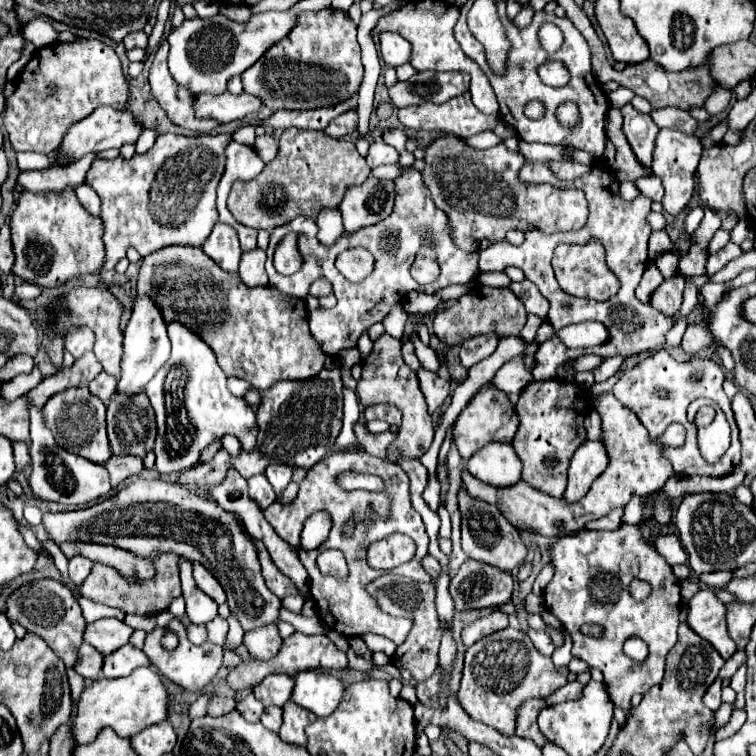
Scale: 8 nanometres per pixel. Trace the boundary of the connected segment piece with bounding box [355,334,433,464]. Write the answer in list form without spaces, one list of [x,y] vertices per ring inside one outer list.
[[[383,334],[375,344],[369,354],[369,358],[363,362],[363,376],[355,388],[357,398],[363,408],[371,404],[387,403],[396,406],[403,412],[403,426],[399,432],[399,438],[387,448],[387,460],[389,462],[399,462],[399,454],[405,458],[419,458],[419,454],[425,454],[427,448],[433,442],[433,426],[431,426],[431,416],[427,412],[425,398],[419,390],[417,374],[403,362],[401,358],[401,340],[391,338],[389,334]]]

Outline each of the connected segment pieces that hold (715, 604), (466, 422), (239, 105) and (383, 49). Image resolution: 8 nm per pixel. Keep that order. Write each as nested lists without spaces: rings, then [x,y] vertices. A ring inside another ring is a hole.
[[[703,588],[695,598],[682,605],[687,608],[687,622],[689,626],[707,642],[711,642],[717,652],[727,660],[735,654],[737,646],[729,638],[727,632],[727,622],[725,622],[725,604],[717,598],[717,594],[711,588]]]
[[[483,388],[459,414],[453,426],[453,442],[457,444],[463,460],[469,460],[477,450],[481,450],[489,442],[511,442],[515,436],[515,428],[519,424],[519,416],[515,416],[515,408],[509,402],[505,392],[495,388]]]
[[[223,92],[219,96],[207,96],[199,94],[195,100],[197,116],[209,116],[219,122],[235,122],[245,118],[251,112],[257,112],[261,108],[261,100],[257,96],[249,96],[247,92],[241,92],[239,96]]]
[[[383,32],[381,34],[381,46],[379,46],[379,52],[381,52],[381,58],[397,68],[401,64],[405,64],[411,56],[411,44],[401,38],[399,34],[391,34],[391,32]]]

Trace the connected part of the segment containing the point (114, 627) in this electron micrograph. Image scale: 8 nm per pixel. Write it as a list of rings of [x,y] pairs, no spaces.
[[[103,618],[93,624],[87,624],[85,630],[85,642],[97,648],[103,656],[109,656],[111,652],[119,650],[129,642],[133,634],[133,628],[127,626],[123,620],[117,618]]]

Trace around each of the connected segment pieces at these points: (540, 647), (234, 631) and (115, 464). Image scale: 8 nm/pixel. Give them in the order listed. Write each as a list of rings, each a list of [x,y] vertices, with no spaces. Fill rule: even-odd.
[[[529,630],[529,638],[531,638],[531,642],[535,644],[535,648],[537,648],[537,652],[539,652],[539,654],[543,654],[543,656],[551,656],[551,654],[553,654],[555,646],[553,646],[551,638],[549,638],[545,632]]]
[[[231,614],[229,618],[227,618],[227,622],[229,622],[229,642],[231,642],[231,646],[239,646],[241,644],[241,640],[243,640],[243,634],[245,634],[245,630],[241,628],[241,624],[239,624],[239,620]]]
[[[111,456],[105,468],[111,474],[111,486],[115,488],[119,482],[123,482],[129,476],[135,476],[143,470],[143,460],[135,456]]]

